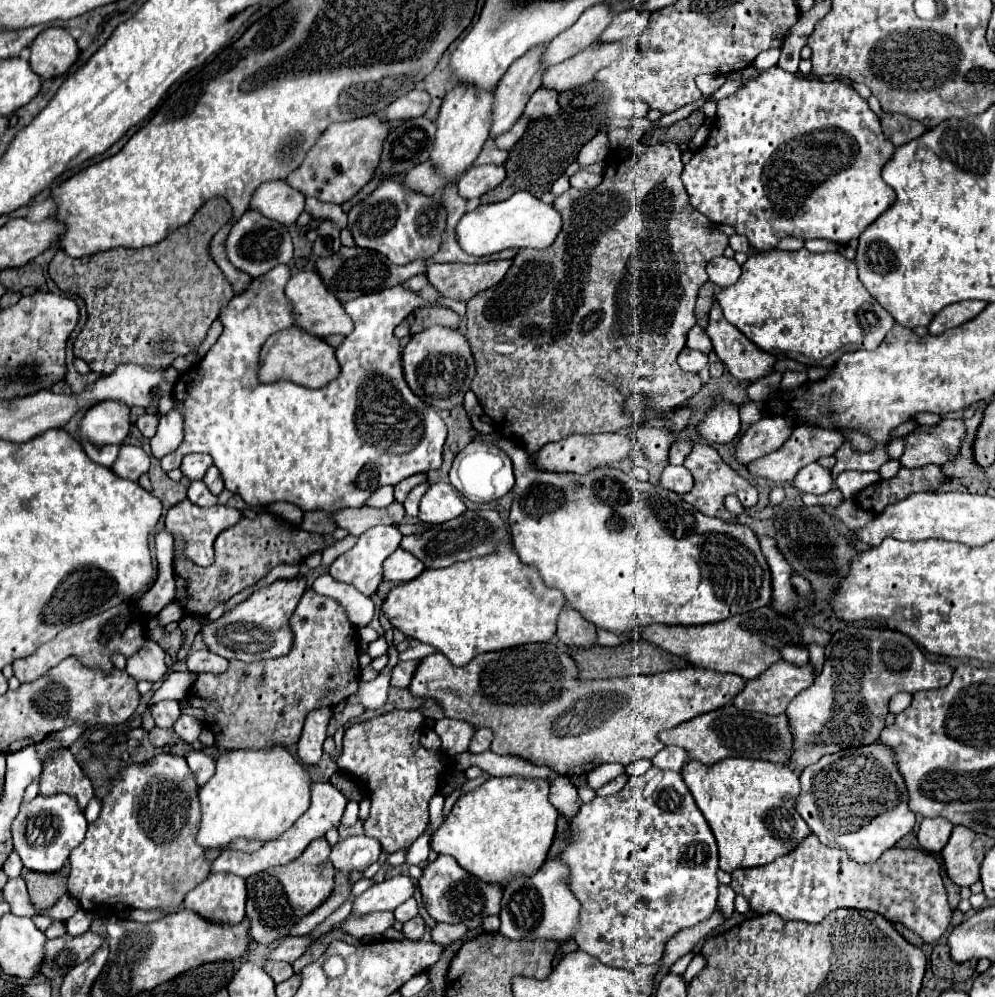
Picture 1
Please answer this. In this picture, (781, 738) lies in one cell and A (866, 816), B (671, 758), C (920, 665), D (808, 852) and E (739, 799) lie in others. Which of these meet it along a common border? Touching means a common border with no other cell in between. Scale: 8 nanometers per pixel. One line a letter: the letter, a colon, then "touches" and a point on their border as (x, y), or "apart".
A: apart
B: touches (680, 748)
C: touches (792, 736)
D: apart
E: touches (738, 757)

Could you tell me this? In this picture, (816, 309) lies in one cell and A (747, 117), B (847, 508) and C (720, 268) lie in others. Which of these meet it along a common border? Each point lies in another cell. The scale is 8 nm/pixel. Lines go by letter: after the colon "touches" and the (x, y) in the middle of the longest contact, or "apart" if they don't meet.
A: touches (763, 251)
B: apart
C: touches (733, 283)

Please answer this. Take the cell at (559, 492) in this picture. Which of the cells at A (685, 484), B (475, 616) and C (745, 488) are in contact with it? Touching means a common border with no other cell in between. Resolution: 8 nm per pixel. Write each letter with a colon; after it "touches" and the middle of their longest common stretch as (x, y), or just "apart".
A: touches (671, 489)
B: touches (536, 572)
C: touches (703, 512)

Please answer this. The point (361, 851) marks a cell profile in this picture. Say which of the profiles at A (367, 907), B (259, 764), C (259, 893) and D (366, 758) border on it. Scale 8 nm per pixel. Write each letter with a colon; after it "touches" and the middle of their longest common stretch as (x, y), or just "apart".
A: apart
B: apart
C: touches (331, 860)
D: touches (376, 840)

